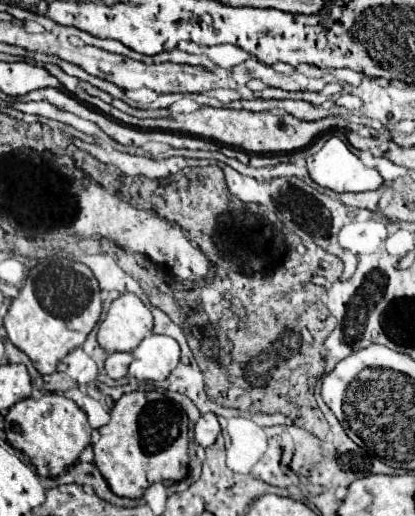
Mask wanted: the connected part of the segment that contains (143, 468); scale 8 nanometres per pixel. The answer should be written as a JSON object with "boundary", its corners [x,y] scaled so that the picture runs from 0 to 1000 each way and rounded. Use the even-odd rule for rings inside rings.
{"boundary":[[[388,760],[296,764],[267,795],[267,818],[239,829],[239,841],[239,857],[224,860],[229,903],[282,961],[340,965],[369,934],[412,942],[451,922],[451,802]]]}

